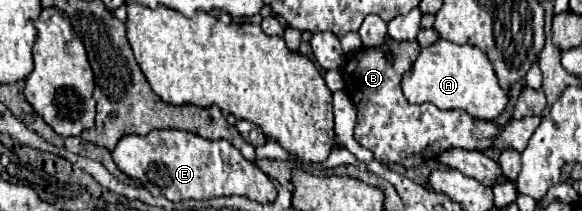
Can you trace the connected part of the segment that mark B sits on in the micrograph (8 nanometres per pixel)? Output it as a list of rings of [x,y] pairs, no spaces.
[[[388,37],[384,47],[362,47],[354,55],[348,55],[340,73],[344,79],[344,91],[356,105],[356,129],[354,139],[374,153],[380,163],[398,163],[404,167],[418,167],[424,159],[436,159],[440,151],[448,149],[516,149],[524,151],[534,129],[540,125],[540,117],[510,119],[504,127],[494,121],[484,121],[468,115],[464,109],[440,111],[432,103],[412,105],[404,99],[400,91],[402,75],[412,67],[416,55],[422,51],[420,43],[414,41],[394,41]]]

